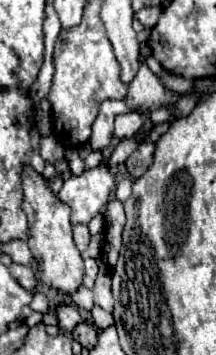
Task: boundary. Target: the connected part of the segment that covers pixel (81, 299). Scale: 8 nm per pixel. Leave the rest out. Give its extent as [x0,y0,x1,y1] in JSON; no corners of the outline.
[70,286,94,310]

